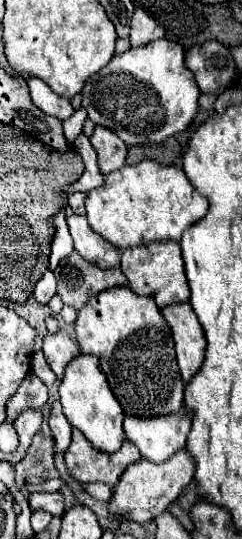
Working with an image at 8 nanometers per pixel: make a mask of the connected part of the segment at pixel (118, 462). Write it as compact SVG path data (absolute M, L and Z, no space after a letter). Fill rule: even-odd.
M78 429L72 431L72 443L66 451L66 467L70 477L78 483L102 481L110 487L116 485L124 469L130 463L136 463L136 459L140 459L140 451L130 441L124 441L116 453L98 453L98 449L88 445L88 439Z

